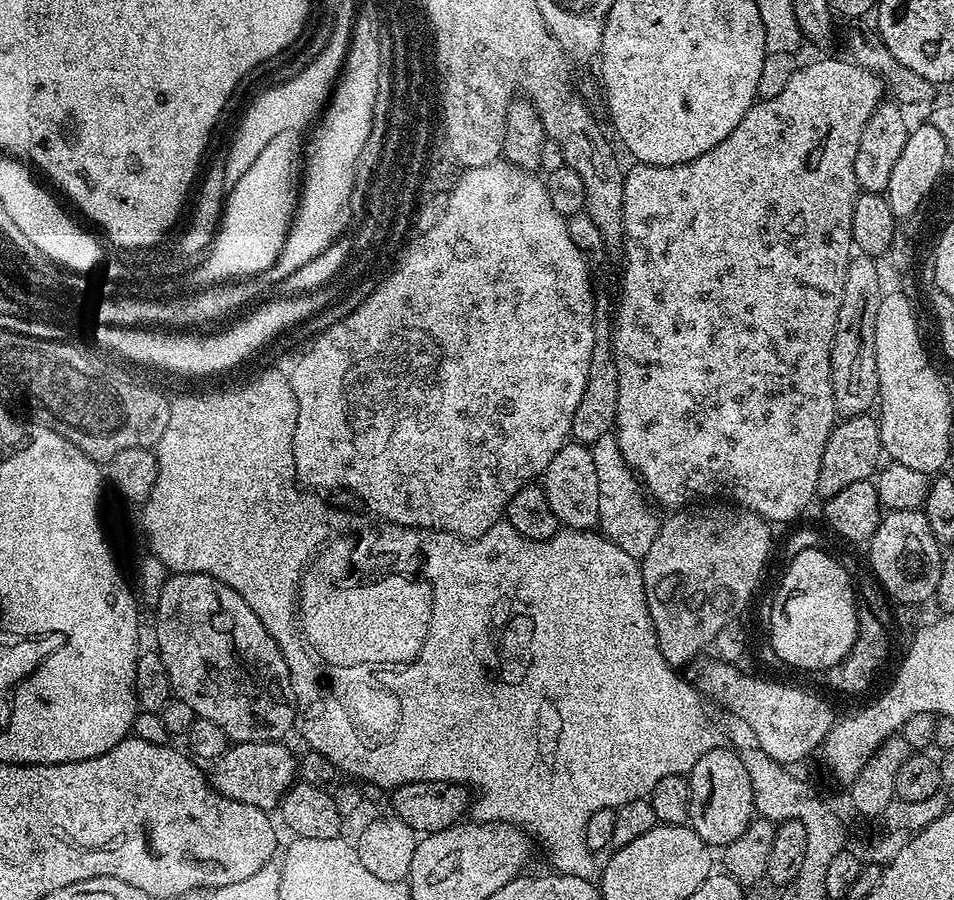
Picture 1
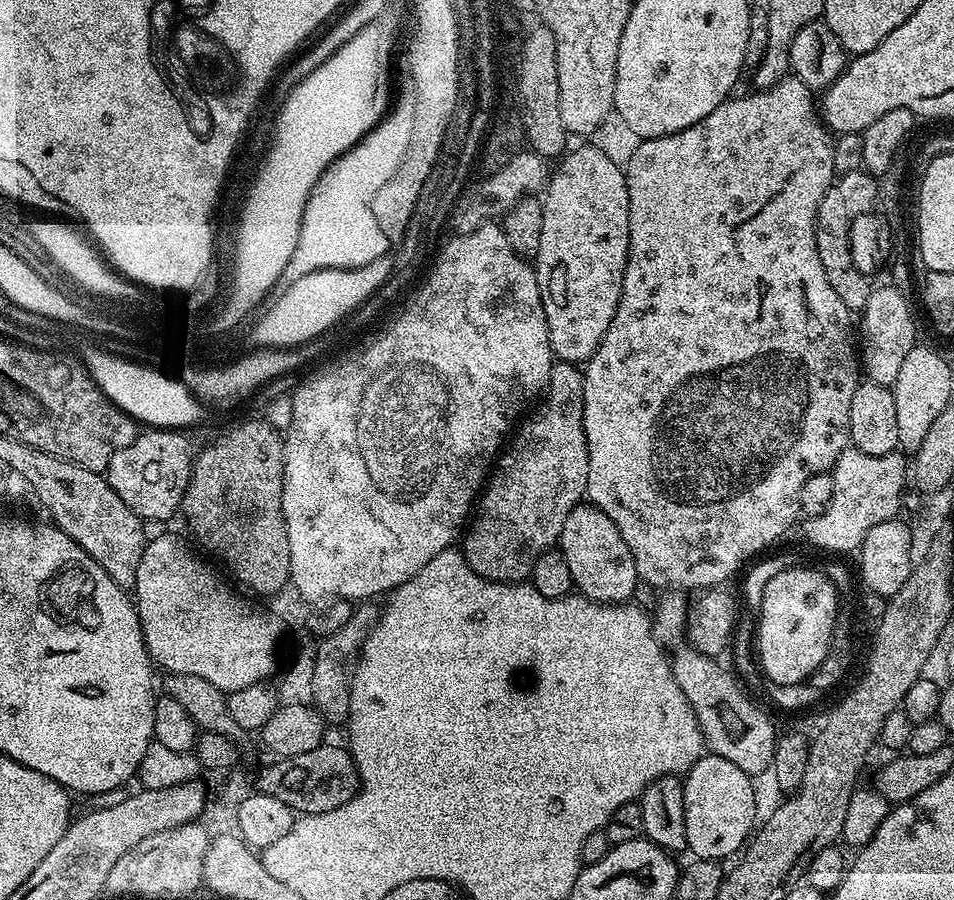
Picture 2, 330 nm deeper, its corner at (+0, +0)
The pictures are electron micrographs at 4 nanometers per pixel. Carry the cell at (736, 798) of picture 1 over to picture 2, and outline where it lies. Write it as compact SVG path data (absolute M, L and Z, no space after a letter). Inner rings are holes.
M705 754L683 777L684 809L686 810L686 842L687 851L698 860L714 860L724 862L727 856L735 857L747 845L754 832L756 820L756 788L753 777L738 770L734 762L726 762L726 758Z

